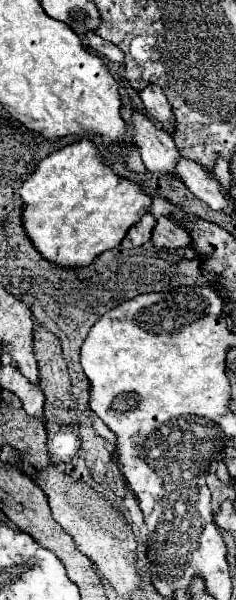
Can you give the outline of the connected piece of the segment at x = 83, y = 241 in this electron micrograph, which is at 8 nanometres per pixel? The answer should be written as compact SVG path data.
M86 138L66 144L46 156L34 174L22 184L20 196L26 204L22 220L28 238L44 258L60 266L88 266L98 254L118 246L124 240L128 228L134 226L152 206L152 196L144 192L144 186L114 172L112 164L106 162L98 146Z

